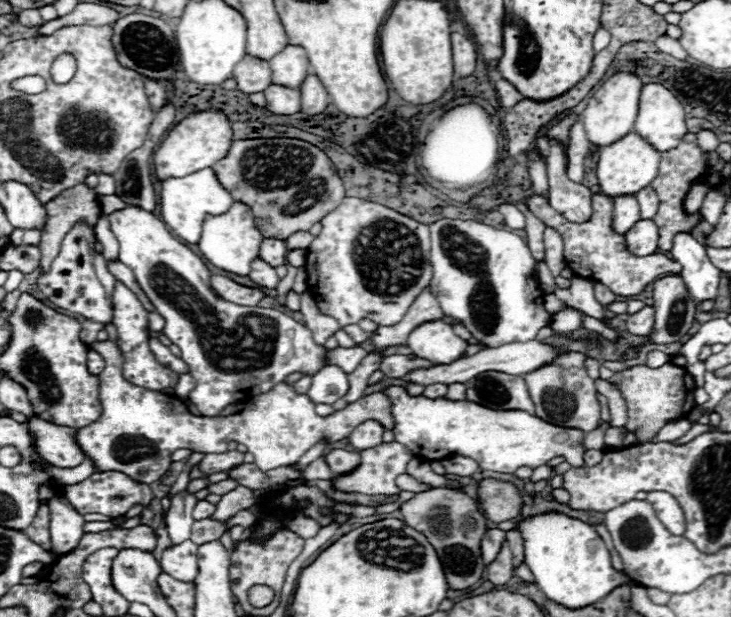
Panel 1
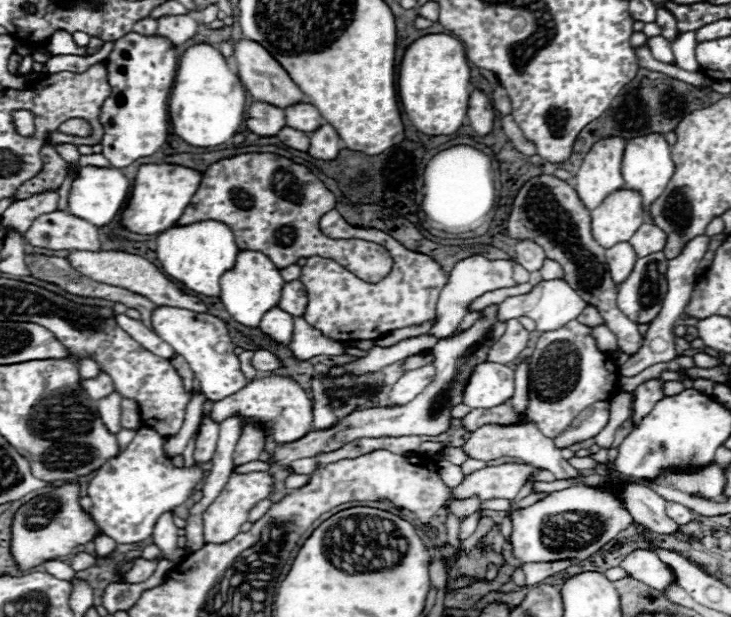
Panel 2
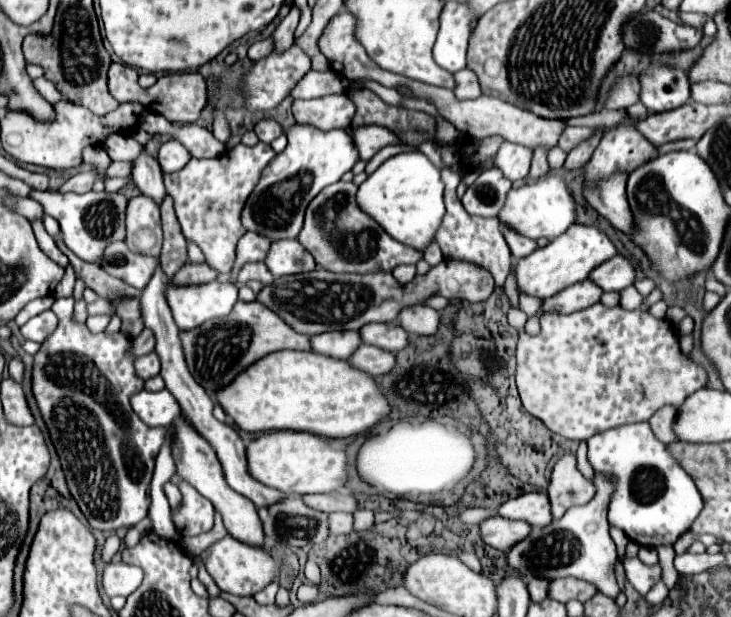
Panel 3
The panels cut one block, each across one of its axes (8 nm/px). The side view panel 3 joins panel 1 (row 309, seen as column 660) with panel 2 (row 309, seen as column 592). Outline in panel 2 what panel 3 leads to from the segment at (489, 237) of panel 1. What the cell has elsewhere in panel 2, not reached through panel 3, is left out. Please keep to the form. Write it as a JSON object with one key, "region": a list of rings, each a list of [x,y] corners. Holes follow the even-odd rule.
{"region":[[[480,254],[462,258],[454,264],[454,268],[450,270],[448,282],[442,288],[442,294],[438,298],[438,308],[436,308],[436,322],[430,328],[430,334],[434,336],[448,336],[456,330],[456,326],[460,324],[460,320],[466,316],[468,312],[468,304],[474,302],[478,296],[498,290],[498,288],[510,288],[516,286],[514,278],[512,278],[512,262],[510,260],[488,260]]]}

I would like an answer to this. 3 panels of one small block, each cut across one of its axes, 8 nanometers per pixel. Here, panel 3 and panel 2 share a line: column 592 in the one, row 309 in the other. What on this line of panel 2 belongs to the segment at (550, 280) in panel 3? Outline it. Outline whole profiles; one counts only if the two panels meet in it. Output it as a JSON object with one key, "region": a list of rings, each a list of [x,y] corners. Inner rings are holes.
{"region":[[[240,250],[238,252],[238,262],[234,262],[234,270],[226,272],[222,276],[222,294],[220,300],[226,306],[226,310],[244,326],[258,328],[262,316],[278,306],[280,294],[282,294],[284,280],[280,276],[280,270],[270,262],[270,258],[252,252],[252,250]]]}

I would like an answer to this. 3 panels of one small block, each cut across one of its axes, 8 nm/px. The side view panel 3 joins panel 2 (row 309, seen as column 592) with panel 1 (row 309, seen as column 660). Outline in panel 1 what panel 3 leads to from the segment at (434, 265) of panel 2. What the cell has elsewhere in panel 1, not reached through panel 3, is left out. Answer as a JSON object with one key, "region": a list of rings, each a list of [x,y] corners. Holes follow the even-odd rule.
{"region":[[[346,196],[336,210],[322,218],[322,232],[308,246],[304,268],[308,274],[308,292],[316,300],[320,312],[334,316],[340,326],[358,324],[362,318],[368,318],[378,326],[392,326],[402,320],[414,298],[432,280],[428,226],[406,218],[388,206]]]}

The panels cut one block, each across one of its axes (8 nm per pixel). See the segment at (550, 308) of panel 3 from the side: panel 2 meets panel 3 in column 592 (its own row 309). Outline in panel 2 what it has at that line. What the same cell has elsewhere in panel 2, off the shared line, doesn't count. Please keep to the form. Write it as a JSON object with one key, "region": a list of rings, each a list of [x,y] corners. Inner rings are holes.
{"region":[[[300,280],[286,282],[278,306],[292,316],[304,316],[306,304],[308,304],[308,298],[306,298],[306,288],[302,286],[302,282]]]}

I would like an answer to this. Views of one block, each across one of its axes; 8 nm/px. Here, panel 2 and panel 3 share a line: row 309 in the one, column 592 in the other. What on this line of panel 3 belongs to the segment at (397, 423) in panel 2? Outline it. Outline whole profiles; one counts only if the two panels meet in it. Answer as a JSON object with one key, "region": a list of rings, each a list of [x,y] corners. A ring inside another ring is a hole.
{"region":[[[572,454],[562,456],[554,466],[550,486],[548,486],[552,516],[562,518],[562,514],[570,506],[580,506],[590,502],[594,494],[596,488],[576,468],[576,456]]]}

